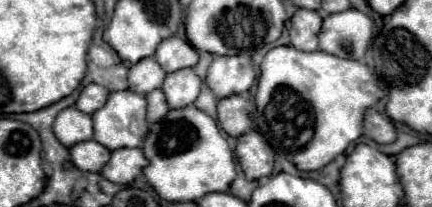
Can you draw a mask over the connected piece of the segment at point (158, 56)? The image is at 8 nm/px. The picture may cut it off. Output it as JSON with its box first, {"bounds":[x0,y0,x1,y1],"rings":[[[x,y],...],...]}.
{"bounds":[154,35,198,73],"rings":[[[174,35],[170,39],[164,39],[158,45],[154,59],[162,65],[164,71],[170,73],[184,67],[194,67],[198,63],[198,51],[186,39],[180,39]]]}

